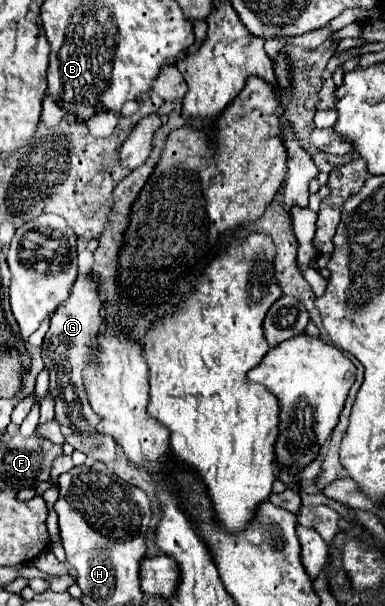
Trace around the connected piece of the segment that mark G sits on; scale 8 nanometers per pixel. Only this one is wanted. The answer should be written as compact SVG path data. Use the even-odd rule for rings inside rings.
M95 274L77 276L77 280L71 286L69 298L65 300L63 306L59 306L53 312L51 328L43 340L43 360L51 372L49 390L55 398L55 420L65 430L75 434L95 432L95 424L99 424L99 418L95 416L95 412L91 412L91 406L87 404L87 394L83 392L83 376L81 376L81 370L85 368L85 360L91 352L93 338L103 322L99 314L101 300L97 288L99 288L99 278Z

